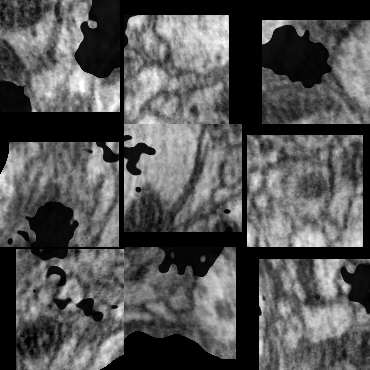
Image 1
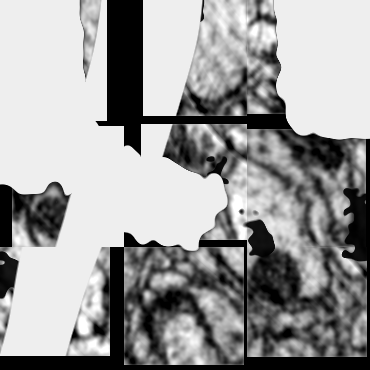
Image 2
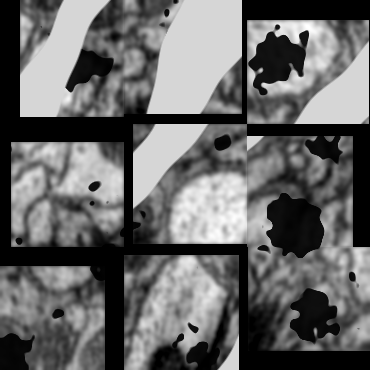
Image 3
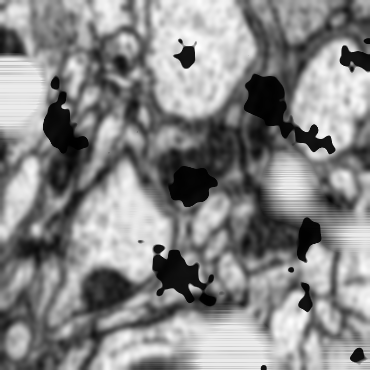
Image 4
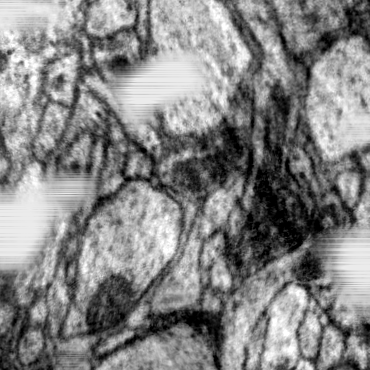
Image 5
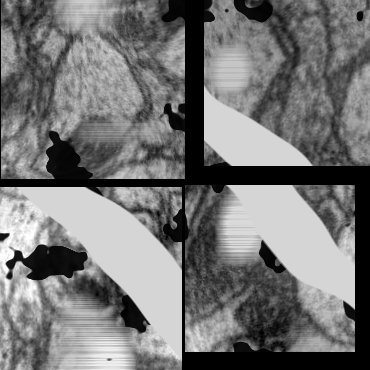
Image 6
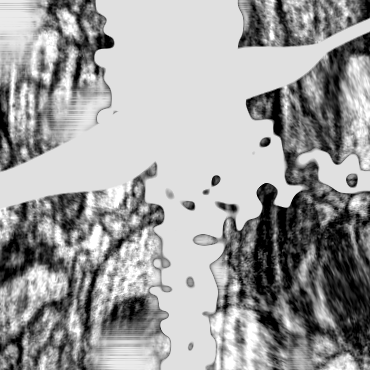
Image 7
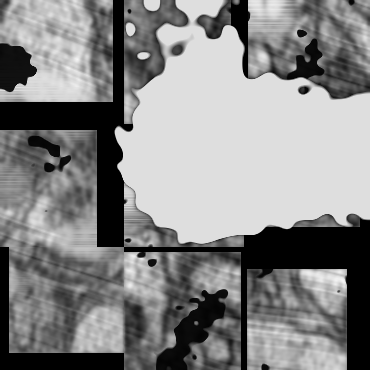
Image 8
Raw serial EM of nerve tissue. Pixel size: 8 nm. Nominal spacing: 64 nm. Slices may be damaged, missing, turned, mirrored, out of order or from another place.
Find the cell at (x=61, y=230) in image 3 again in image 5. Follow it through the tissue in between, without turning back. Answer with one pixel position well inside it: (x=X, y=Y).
(x=333, y=343)

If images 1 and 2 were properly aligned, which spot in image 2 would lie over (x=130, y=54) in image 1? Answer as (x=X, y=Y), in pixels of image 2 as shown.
(x=268, y=79)

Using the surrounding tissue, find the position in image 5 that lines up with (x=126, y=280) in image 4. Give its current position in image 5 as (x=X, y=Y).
(x=131, y=281)

